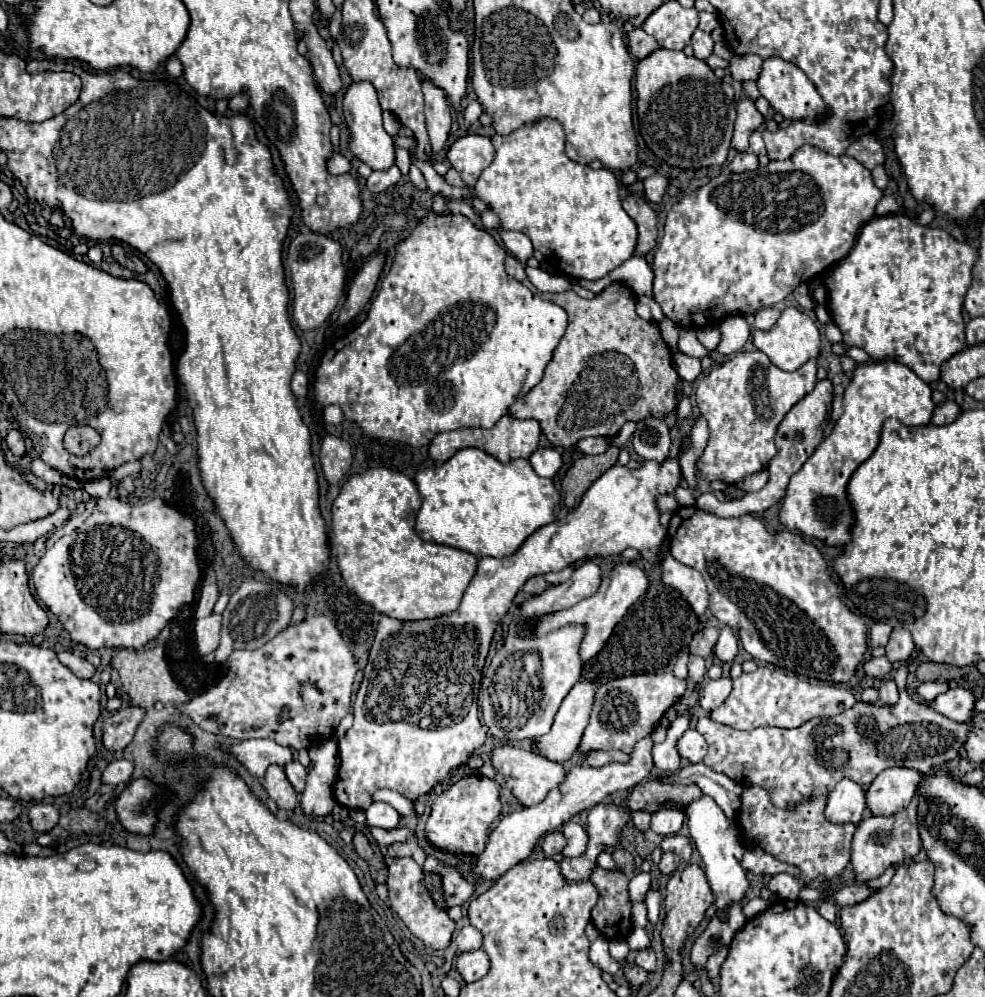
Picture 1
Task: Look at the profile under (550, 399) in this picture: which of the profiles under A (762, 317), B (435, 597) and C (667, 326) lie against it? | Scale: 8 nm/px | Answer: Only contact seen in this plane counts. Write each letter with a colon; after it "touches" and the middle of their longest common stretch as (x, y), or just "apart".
A: apart
B: apart
C: touches (664, 339)

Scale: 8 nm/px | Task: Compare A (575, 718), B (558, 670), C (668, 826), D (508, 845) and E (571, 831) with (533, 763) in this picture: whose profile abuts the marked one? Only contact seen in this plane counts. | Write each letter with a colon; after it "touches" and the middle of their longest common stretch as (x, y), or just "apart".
A: touches (544, 756)
B: touches (509, 742)
C: apart
D: touches (547, 793)
E: apart

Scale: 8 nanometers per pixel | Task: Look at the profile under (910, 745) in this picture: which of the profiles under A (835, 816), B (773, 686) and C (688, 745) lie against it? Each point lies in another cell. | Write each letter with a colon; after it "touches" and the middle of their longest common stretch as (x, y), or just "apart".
A: touches (850, 779)
B: touches (780, 727)
C: touches (706, 743)

